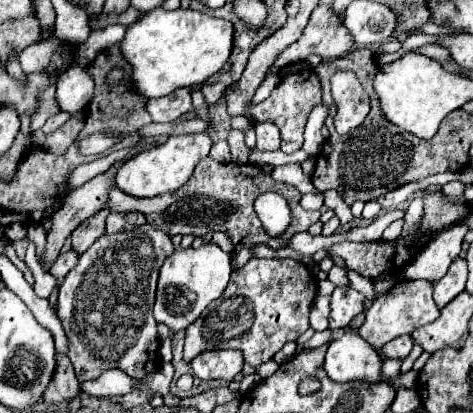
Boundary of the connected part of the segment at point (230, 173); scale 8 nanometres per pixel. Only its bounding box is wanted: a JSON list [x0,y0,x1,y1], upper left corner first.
[105,156,321,270]

